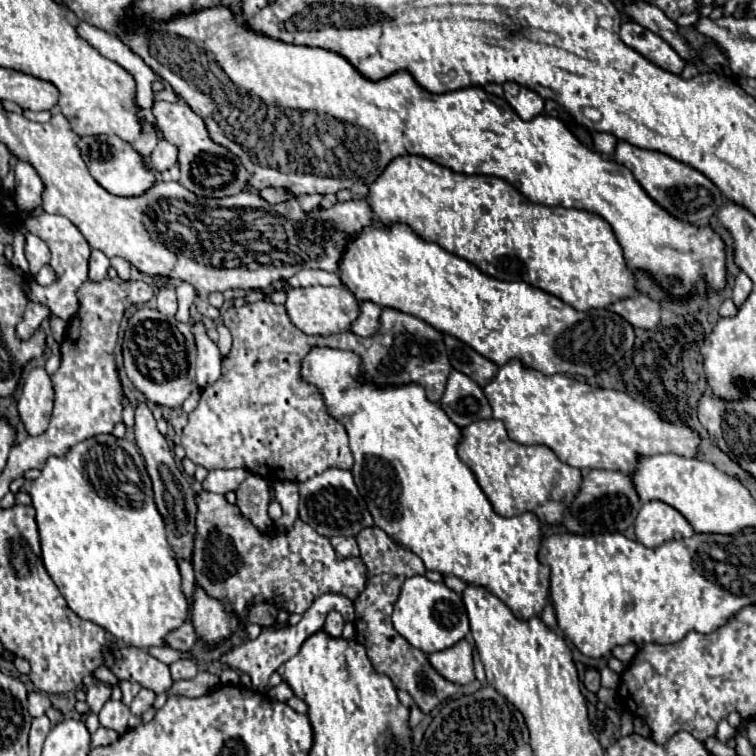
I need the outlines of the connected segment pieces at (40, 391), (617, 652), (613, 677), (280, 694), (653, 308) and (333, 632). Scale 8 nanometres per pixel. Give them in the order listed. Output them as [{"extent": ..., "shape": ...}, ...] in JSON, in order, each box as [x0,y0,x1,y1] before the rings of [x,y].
[{"extent":[18,368,54,436],"shape":[[[44,368],[30,370],[22,386],[22,396],[18,400],[18,412],[30,436],[42,434],[48,428],[52,402],[54,402],[54,388],[50,384],[48,372]]]},{"extent":[612,644,638,664],"shape":[[[626,644],[626,646],[616,646],[612,650],[612,656],[616,656],[618,660],[622,660],[622,662],[628,664],[636,656],[636,652],[638,652],[638,646],[636,644]]]},{"extent":[599,667,619,689],"shape":[[[608,667],[599,668],[601,674],[601,685],[609,689],[616,689],[618,687],[619,675]]]},{"extent":[268,682,292,702],"shape":[[[282,682],[280,686],[276,686],[276,688],[268,690],[268,698],[270,698],[270,700],[278,700],[278,702],[286,702],[286,700],[288,700],[290,696],[292,696],[292,690],[288,688],[288,684],[286,684],[286,682]]]},{"extent":[610,294,660,328],"shape":[[[636,294],[634,298],[620,300],[612,304],[610,310],[620,314],[634,328],[652,328],[656,326],[656,322],[660,322],[660,304],[644,294]]]},{"extent":[324,610,344,636],"shape":[[[332,610],[326,618],[326,624],[324,624],[324,630],[330,634],[330,636],[342,636],[342,628],[344,628],[344,618],[340,612]]]}]

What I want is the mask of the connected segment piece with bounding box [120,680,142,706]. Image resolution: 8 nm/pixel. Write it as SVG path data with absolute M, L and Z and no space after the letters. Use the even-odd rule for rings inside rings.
M122 680L120 682L120 688L122 688L122 694L124 694L124 698L122 698L122 702L128 706L130 702L132 702L132 698L140 692L140 684L138 682L128 682L128 680Z

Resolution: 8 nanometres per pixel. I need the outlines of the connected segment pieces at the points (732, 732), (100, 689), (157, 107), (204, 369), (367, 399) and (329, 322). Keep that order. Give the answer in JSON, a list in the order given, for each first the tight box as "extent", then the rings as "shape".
[{"extent":[716,720,736,742],"shape":[[[722,720],[720,724],[718,724],[718,732],[716,732],[716,738],[720,740],[720,742],[728,742],[730,738],[734,738],[736,736],[736,728],[728,722],[728,720]]]},{"extent":[86,682,112,714],"shape":[[[96,682],[94,686],[90,686],[86,692],[86,702],[88,702],[90,710],[98,714],[100,708],[104,706],[104,702],[110,700],[110,694],[112,694],[112,686],[106,682]]]},{"extent":[152,100,250,198],"shape":[[[156,100],[152,106],[152,114],[158,122],[158,128],[164,132],[164,138],[174,146],[178,146],[180,150],[178,160],[180,160],[182,186],[186,186],[196,196],[204,196],[204,198],[224,198],[242,192],[242,186],[248,184],[250,174],[246,172],[246,168],[236,156],[232,156],[226,148],[210,140],[202,118],[196,116],[186,102],[170,104],[170,102]]]},{"extent":[192,322,222,388],"shape":[[[194,322],[192,334],[196,338],[196,348],[198,348],[198,360],[196,360],[196,382],[200,388],[206,388],[214,384],[220,378],[220,362],[222,354],[218,346],[208,338],[206,328],[202,322]]]},{"extent":[300,346,550,620],"shape":[[[314,346],[302,358],[300,378],[320,390],[328,414],[346,428],[350,450],[354,454],[354,466],[350,472],[378,528],[382,528],[396,544],[420,556],[428,570],[448,576],[452,574],[468,584],[486,588],[500,598],[516,618],[528,620],[542,612],[548,598],[550,568],[542,566],[536,558],[542,540],[540,520],[532,512],[504,518],[492,510],[488,498],[476,482],[476,476],[458,458],[462,428],[444,414],[438,402],[426,398],[420,384],[376,386],[362,376],[358,354],[320,346]]]},{"extent":[286,286,360,336],"shape":[[[310,286],[292,288],[286,292],[286,310],[290,320],[310,336],[332,336],[350,330],[352,322],[360,316],[360,304],[344,286]]]}]

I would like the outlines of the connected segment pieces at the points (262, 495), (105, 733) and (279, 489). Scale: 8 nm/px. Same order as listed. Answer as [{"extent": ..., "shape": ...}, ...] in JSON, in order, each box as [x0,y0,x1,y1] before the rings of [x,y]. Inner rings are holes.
[{"extent":[236,474,272,534],"shape":[[[248,474],[248,478],[236,490],[236,506],[264,534],[272,532],[268,504],[270,504],[268,482],[258,474]]]},{"extent":[92,726,118,746],"shape":[[[100,726],[100,728],[94,732],[94,736],[92,736],[92,746],[112,744],[116,738],[118,738],[118,734],[116,734],[116,732],[112,732],[112,730],[108,730],[108,728],[102,728],[102,726]]]},{"extent":[272,480,298,530],"shape":[[[284,480],[284,482],[272,482],[272,490],[276,502],[282,506],[282,518],[274,524],[278,530],[286,530],[298,518],[298,488],[294,482]]]}]

